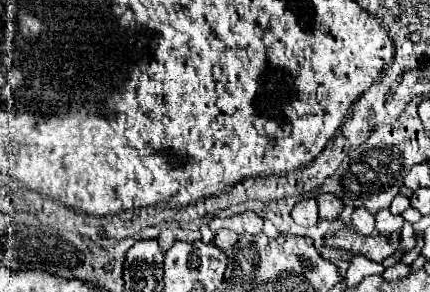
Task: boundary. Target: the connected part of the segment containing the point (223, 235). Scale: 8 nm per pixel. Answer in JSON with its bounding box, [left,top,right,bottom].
[215,229,239,251]

